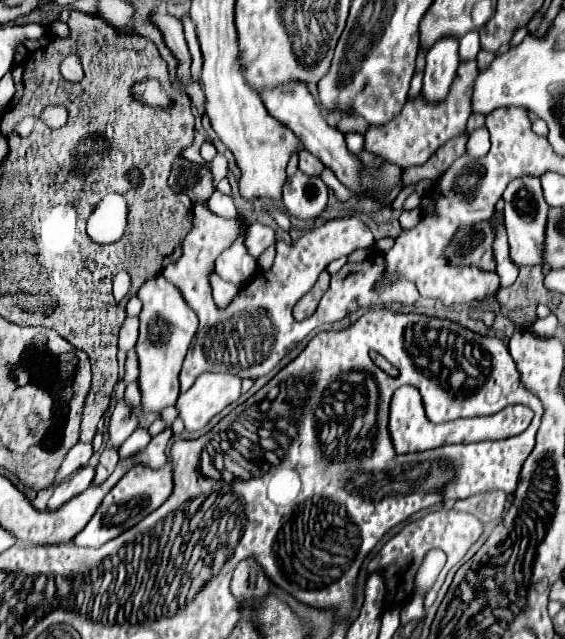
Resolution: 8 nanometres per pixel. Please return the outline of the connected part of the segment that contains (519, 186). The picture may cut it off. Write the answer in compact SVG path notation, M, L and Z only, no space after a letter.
M520 176L510 180L504 194L504 216L506 216L506 232L510 242L510 258L518 266L530 266L530 264L542 264L542 248L544 248L544 222L548 204L542 196L540 180L536 176Z

